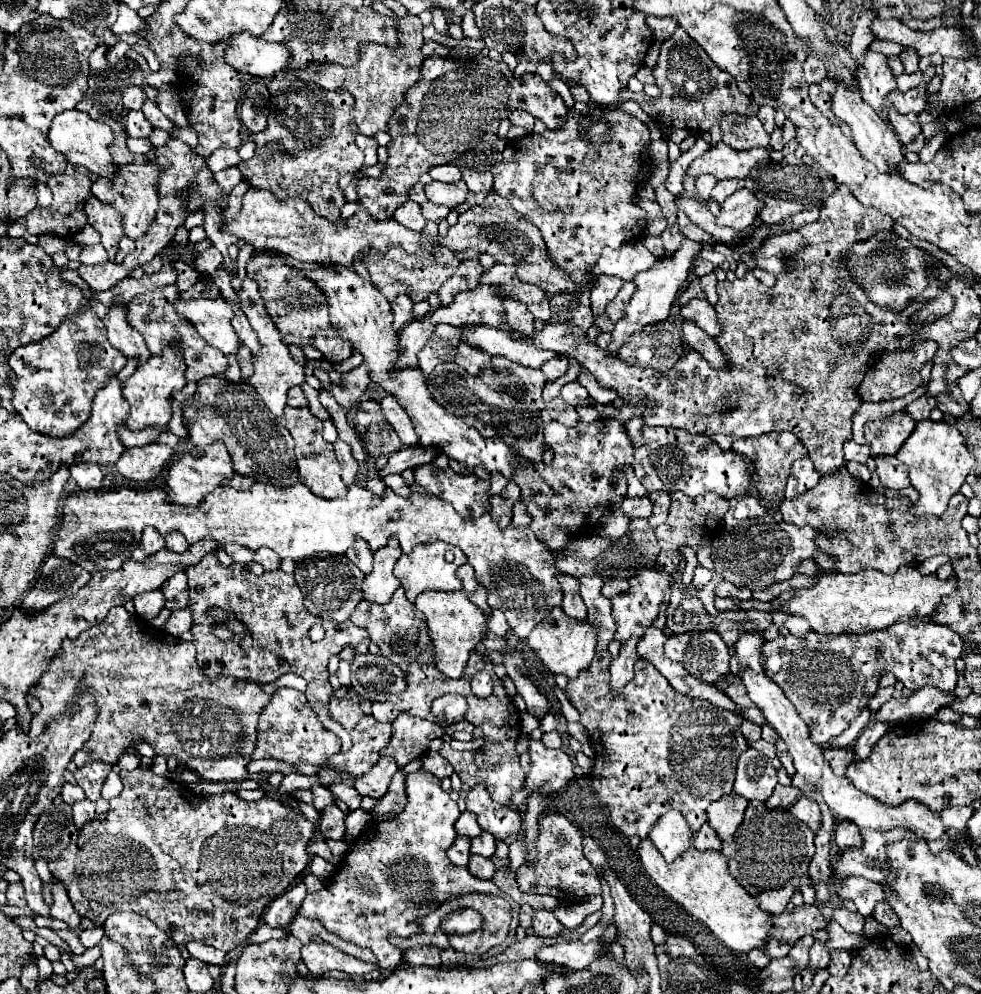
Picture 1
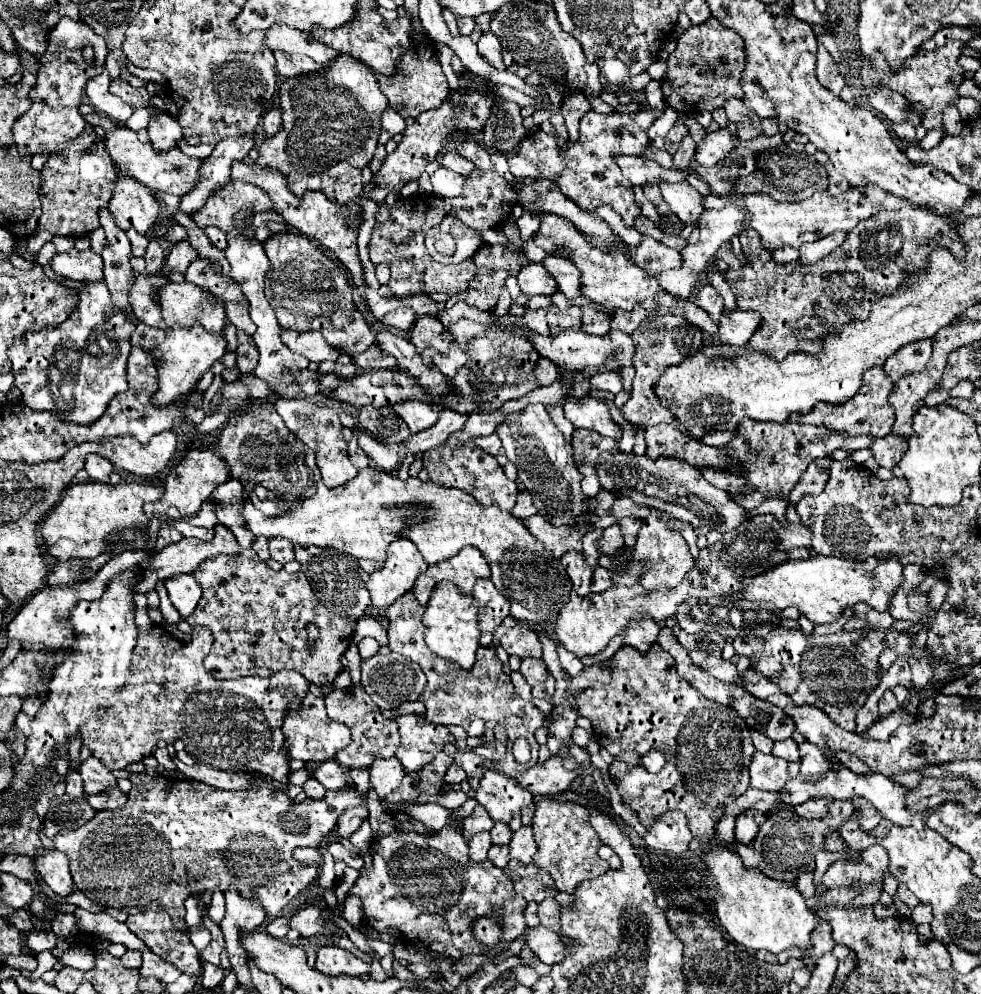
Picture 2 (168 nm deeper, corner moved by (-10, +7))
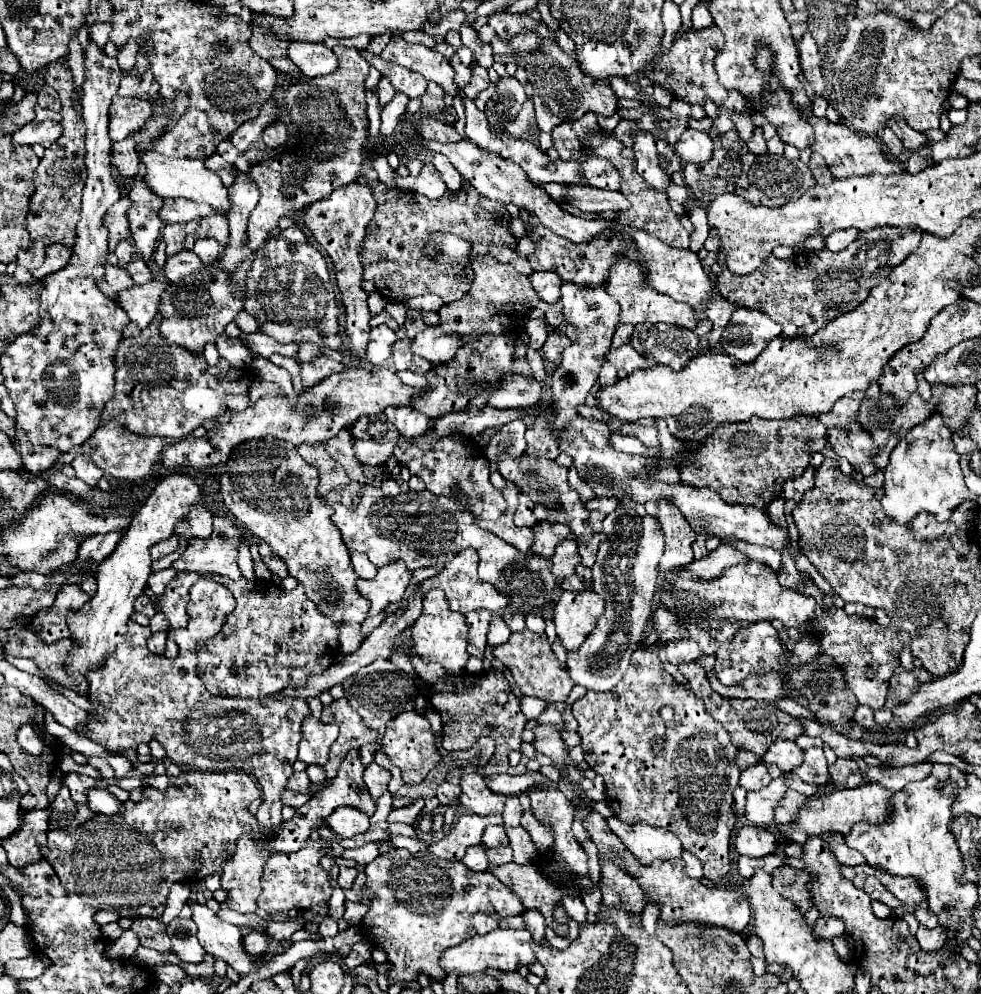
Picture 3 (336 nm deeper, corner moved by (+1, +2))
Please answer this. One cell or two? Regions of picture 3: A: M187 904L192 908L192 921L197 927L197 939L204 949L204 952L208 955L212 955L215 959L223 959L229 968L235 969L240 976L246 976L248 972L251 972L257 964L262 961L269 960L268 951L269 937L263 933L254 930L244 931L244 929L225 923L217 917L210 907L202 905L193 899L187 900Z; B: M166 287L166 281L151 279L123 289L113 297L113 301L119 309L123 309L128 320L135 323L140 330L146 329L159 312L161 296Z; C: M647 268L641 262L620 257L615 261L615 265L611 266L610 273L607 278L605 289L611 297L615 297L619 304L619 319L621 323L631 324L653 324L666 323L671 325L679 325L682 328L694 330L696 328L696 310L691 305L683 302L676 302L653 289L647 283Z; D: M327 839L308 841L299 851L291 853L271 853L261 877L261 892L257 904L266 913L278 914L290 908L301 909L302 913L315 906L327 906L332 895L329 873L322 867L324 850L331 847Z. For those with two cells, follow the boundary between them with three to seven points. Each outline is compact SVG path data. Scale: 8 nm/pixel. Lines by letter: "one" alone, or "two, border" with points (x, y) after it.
A: two, border (245, 932), (241, 936), (244, 949), (254, 955), (265, 954)
B: one
C: one
D: one

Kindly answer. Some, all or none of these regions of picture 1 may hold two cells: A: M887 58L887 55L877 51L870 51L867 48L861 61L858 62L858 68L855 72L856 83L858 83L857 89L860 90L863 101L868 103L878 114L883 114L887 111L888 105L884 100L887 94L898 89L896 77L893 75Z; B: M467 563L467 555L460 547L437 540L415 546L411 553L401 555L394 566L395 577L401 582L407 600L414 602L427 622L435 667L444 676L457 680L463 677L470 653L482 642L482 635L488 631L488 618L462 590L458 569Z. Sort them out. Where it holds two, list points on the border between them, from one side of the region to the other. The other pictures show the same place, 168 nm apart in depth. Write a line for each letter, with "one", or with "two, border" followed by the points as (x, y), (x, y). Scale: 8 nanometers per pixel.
A: one
B: two, border (461, 590), (426, 589), (414, 602)

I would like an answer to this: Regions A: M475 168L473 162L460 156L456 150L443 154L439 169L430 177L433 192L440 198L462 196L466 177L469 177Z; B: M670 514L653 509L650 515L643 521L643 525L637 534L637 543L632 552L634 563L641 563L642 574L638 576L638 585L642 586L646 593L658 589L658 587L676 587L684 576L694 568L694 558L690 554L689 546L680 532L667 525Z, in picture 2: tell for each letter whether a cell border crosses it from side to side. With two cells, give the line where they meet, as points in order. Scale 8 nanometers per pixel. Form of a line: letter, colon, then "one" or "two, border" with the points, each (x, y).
A: two, border (440, 166), (443, 165), (465, 177)
B: one

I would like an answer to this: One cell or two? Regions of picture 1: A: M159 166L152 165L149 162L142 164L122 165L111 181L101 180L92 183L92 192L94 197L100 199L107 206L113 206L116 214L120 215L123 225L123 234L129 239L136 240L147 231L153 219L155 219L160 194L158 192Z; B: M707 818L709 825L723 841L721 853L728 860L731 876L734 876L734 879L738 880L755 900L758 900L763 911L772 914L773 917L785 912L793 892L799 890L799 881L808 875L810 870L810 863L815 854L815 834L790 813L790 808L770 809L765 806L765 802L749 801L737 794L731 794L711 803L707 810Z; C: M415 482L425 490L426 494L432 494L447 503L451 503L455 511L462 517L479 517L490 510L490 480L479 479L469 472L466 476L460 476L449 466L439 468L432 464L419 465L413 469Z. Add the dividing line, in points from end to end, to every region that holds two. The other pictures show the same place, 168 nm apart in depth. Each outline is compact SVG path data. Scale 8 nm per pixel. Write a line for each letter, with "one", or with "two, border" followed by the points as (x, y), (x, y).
A: one
B: two, border (749, 801), (744, 810), (742, 820), (731, 840), (723, 841)
C: one

